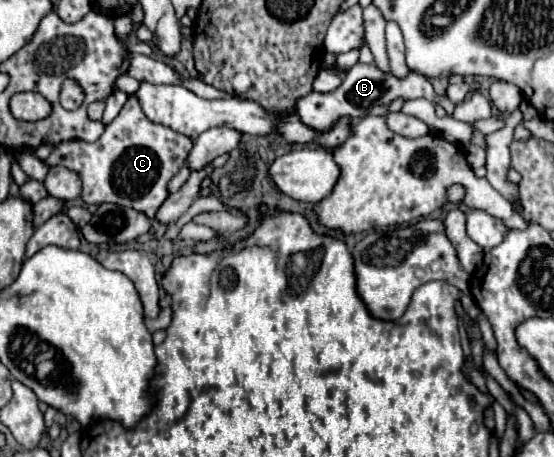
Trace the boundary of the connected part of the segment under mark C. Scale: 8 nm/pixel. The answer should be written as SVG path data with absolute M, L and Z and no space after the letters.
M130 96L120 114L110 122L96 142L60 142L48 156L50 166L68 166L82 178L82 200L86 204L120 204L134 210L144 210L150 218L156 216L162 202L168 198L168 182L186 164L192 140L168 126L150 122L140 108L136 96Z

